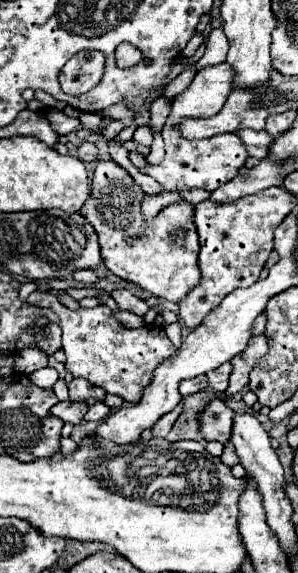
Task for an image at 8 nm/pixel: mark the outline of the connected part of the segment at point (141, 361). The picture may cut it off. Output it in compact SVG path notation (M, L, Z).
M38 290L32 292L26 300L34 306L48 306L58 314L60 328L64 332L62 348L66 352L66 370L70 370L76 378L82 376L90 380L94 386L100 386L108 394L116 394L126 402L136 404L142 398L142 390L150 384L156 366L176 352L174 344L158 324L146 324L136 330L126 328L104 304L92 310L68 310L58 302L56 296Z

